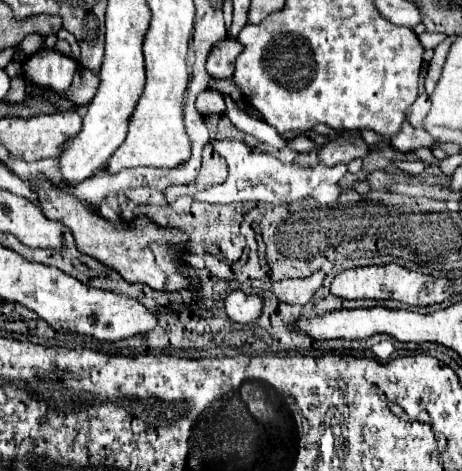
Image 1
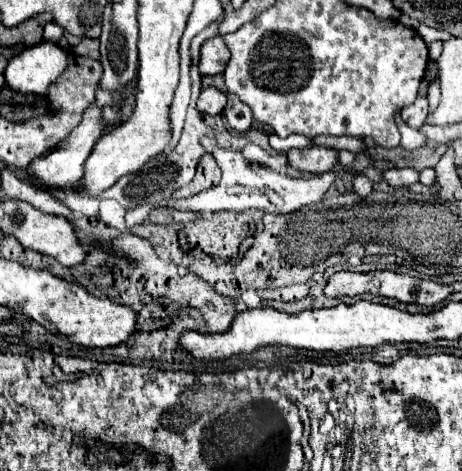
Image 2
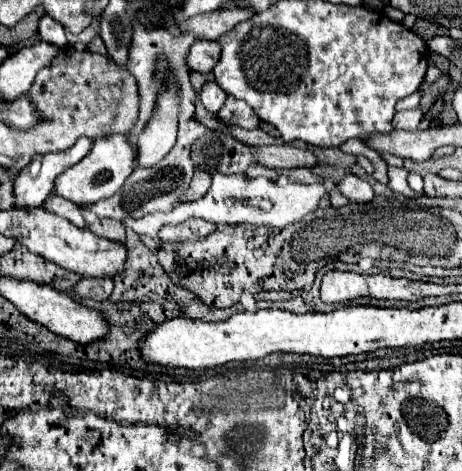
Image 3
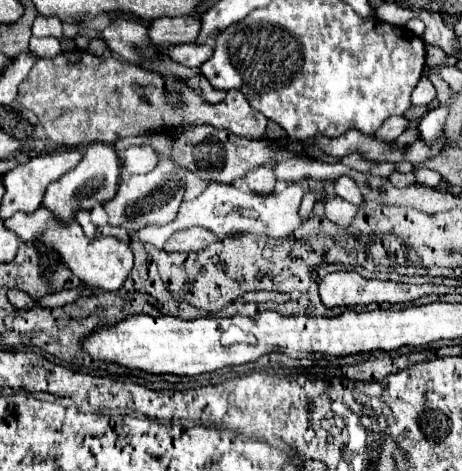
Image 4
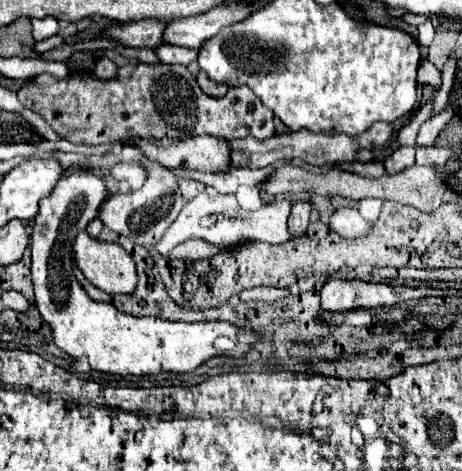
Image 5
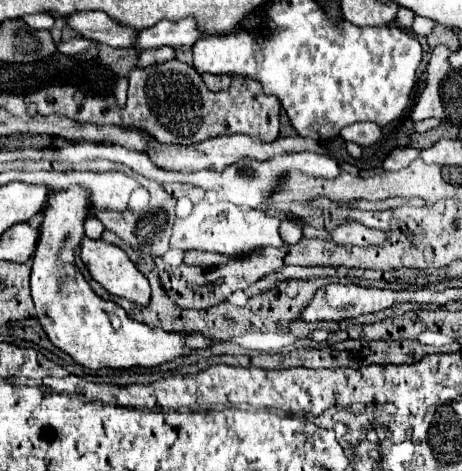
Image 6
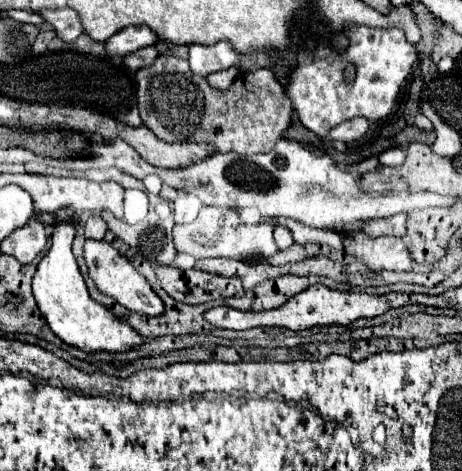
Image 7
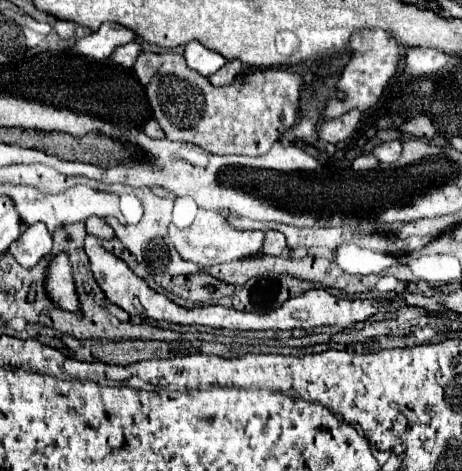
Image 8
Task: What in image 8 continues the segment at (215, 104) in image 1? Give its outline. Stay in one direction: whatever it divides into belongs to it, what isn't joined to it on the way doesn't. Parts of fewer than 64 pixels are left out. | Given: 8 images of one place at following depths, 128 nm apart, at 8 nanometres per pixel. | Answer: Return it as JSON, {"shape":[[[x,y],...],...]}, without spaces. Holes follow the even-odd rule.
{"shape":[[[236,60],[236,62],[226,62],[224,68],[220,68],[216,74],[212,74],[208,80],[210,80],[214,86],[226,86],[226,84],[230,84],[242,70],[244,70],[244,64],[242,64],[240,60]]]}

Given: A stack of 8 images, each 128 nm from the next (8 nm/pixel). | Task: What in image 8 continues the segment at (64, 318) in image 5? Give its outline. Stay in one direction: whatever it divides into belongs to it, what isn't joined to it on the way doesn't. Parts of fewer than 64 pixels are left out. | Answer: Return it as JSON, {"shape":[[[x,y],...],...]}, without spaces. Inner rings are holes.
{"shape":[[[58,254],[50,260],[46,276],[44,276],[44,286],[48,298],[66,312],[80,314],[80,304],[76,296],[76,286],[72,278],[72,264],[68,260],[68,254]]]}

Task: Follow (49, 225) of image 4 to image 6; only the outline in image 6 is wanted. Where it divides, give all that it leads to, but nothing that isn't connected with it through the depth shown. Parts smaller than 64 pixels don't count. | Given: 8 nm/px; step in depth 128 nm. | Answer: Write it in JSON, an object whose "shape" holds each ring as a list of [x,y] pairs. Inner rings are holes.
{"shape":[[[84,238],[82,244],[80,244],[80,258],[84,262],[84,266],[88,268],[90,276],[104,288],[108,290],[110,294],[114,296],[120,296],[120,298],[126,298],[126,300],[132,300],[134,304],[140,304],[140,306],[146,306],[150,302],[150,286],[148,286],[148,280],[144,278],[144,274],[130,262],[130,258],[126,256],[126,252],[110,242],[104,242],[104,240],[90,240],[90,238]]]}

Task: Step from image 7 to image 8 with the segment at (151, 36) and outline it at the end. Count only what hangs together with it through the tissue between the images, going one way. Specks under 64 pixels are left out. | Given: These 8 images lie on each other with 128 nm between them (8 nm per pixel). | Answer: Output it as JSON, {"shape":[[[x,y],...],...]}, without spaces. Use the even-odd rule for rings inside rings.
{"shape":[[[108,22],[98,32],[92,32],[90,36],[76,40],[74,50],[82,56],[88,56],[94,60],[104,60],[104,58],[110,58],[116,48],[120,48],[136,38],[138,38],[136,32],[132,32],[120,24]]]}

